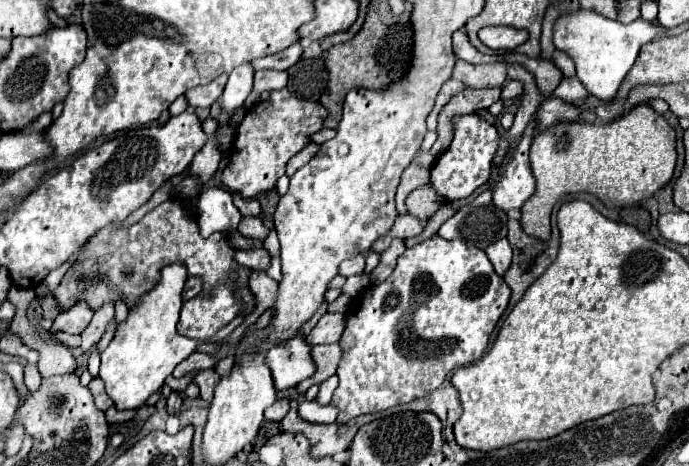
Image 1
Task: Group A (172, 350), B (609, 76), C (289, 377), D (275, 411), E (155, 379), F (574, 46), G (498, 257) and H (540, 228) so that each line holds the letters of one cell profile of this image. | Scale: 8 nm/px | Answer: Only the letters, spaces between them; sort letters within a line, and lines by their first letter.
A E
B F
C
D
G
H

